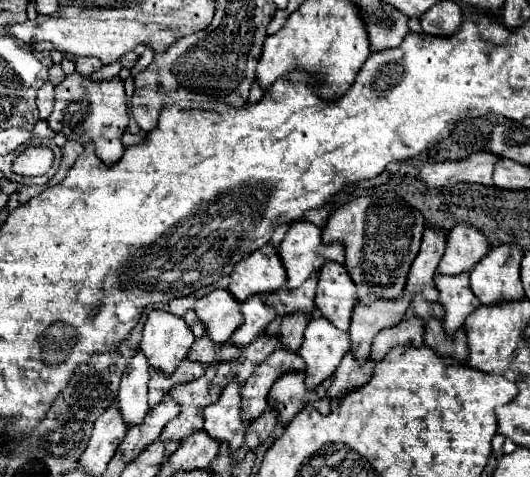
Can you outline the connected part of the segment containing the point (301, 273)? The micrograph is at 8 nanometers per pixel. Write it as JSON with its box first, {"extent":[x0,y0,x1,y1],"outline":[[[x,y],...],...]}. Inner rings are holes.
{"extent":[280,222,344,288],"outline":[[[292,222],[282,244],[280,258],[288,274],[288,288],[298,288],[324,262],[344,262],[344,246],[340,242],[324,244],[322,230],[308,222]]]}

